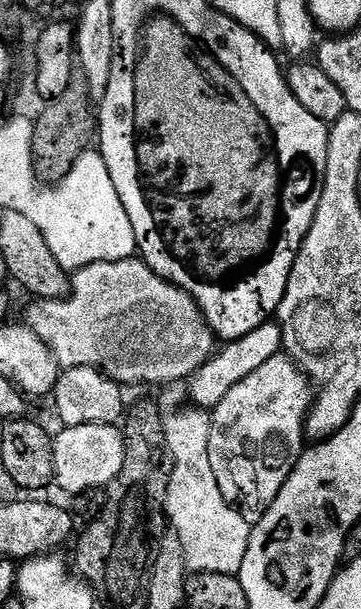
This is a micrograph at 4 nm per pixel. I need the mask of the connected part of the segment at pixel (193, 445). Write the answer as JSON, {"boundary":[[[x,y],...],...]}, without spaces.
{"boundary":[[[178,386],[166,388],[159,397],[158,405],[163,419],[166,448],[173,460],[171,483],[168,485],[168,499],[166,501],[166,518],[172,530],[179,535],[180,545],[185,553],[186,568],[193,573],[240,574],[243,558],[250,543],[252,524],[243,519],[240,510],[234,508],[219,490],[218,479],[212,470],[210,455],[210,423],[212,416],[197,407],[181,409],[185,393]]]}

